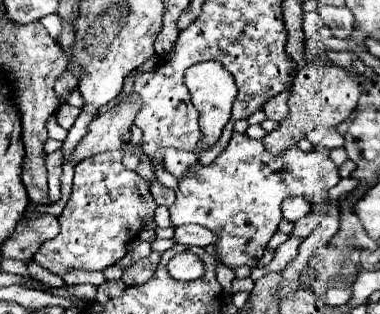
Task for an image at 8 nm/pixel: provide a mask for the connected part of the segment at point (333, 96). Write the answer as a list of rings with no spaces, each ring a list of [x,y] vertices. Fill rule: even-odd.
[[[316,57],[316,65],[306,65],[304,69],[296,73],[294,83],[292,83],[292,95],[288,101],[290,117],[282,121],[276,131],[268,133],[262,139],[266,151],[270,151],[272,155],[282,155],[284,151],[288,151],[288,147],[294,147],[300,139],[304,139],[306,133],[314,129],[322,129],[322,127],[324,129],[338,127],[342,121],[348,119],[348,115],[356,107],[358,97],[360,97],[358,77],[352,77],[340,67],[330,65],[326,59]],[[320,63],[326,63],[326,65],[320,65]]]

